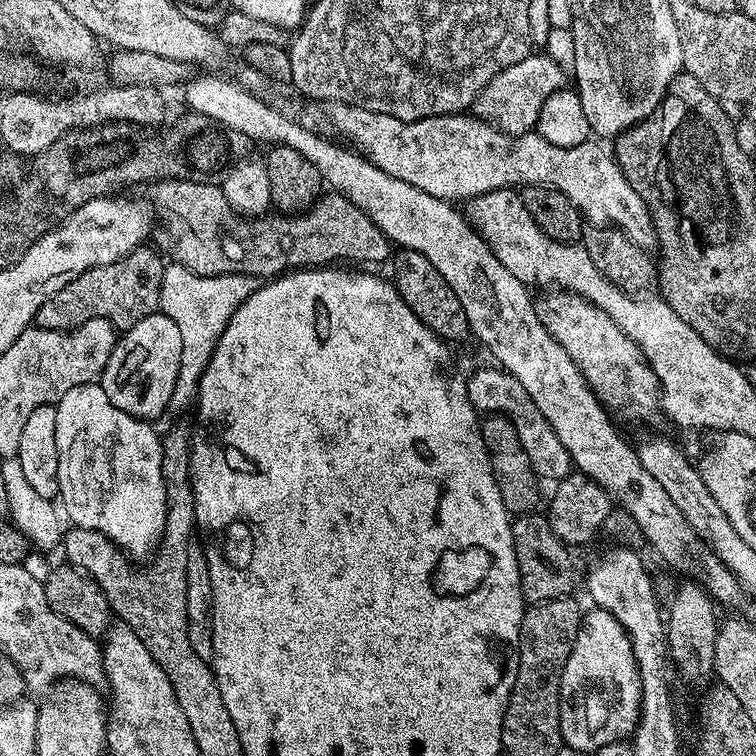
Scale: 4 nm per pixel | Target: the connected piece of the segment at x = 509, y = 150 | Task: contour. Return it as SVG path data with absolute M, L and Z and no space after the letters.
M332 104L330 110L332 110L332 124L336 127L337 134L345 136L349 140L347 143L356 152L386 174L402 182L410 182L410 186L418 186L418 190L426 190L426 194L434 194L434 198L462 202L499 188L515 189L517 186L543 184L566 194L566 198L570 198L572 205L580 211L581 217L589 225L611 226L626 233L629 240L645 250L657 247L656 227L646 202L642 202L634 186L630 186L630 182L616 165L613 153L609 149L607 152L600 144L589 142L569 148L553 146L535 130L521 136L511 136L486 120L477 120L472 114L399 120L390 114L378 114L374 110L366 110L353 104Z

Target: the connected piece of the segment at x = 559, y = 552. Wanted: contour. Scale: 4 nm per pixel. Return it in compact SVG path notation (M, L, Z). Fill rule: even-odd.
M539 511L529 512L527 516L518 516L512 520L514 554L518 558L520 585L524 599L529 605L557 600L563 596L572 596L572 583L576 576L572 573L572 556L569 545L563 544L554 534L547 515Z

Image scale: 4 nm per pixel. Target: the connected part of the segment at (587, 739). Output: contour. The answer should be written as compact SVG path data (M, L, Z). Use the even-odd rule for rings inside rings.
M597 607L591 611L583 613L578 638L562 670L560 683L560 733L569 749L572 747L576 752L588 754L594 754L602 746L627 741L635 733L640 720L640 671L636 668L628 632L614 614Z

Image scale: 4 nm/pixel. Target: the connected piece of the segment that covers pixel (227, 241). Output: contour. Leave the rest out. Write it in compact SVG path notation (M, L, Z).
M157 180L151 185L150 195L151 203L154 205L155 211L164 219L164 248L163 251L175 263L181 264L183 268L188 268L194 274L199 276L225 276L226 274L246 274L257 278L275 278L289 270L303 270L309 266L328 266L333 262L348 262L344 260L365 260L368 264L380 264L389 259L393 255L394 245L388 236L380 227L376 225L371 218L364 213L358 206L354 206L354 202L350 202L341 192L329 191L327 194L321 195L320 199L312 205L306 212L299 214L261 214L251 218L245 218L240 213L235 212L230 206L230 202L226 202L226 194L223 187L219 183L199 184L198 182L190 182L189 180Z

